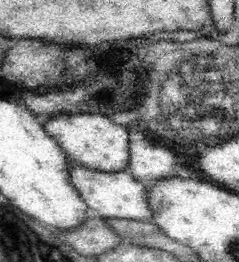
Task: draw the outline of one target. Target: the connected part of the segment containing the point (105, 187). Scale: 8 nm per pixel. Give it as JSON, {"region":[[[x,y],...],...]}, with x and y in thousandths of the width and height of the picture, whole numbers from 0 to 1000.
{"region":[[[297,618],[285,641],[301,706],[335,737],[335,752],[368,779],[372,798],[406,802],[423,832],[448,836],[531,836],[577,844],[623,844],[636,836],[640,794],[619,779],[615,702],[556,676],[540,656],[515,649],[498,656],[393,653],[343,626]]]}

